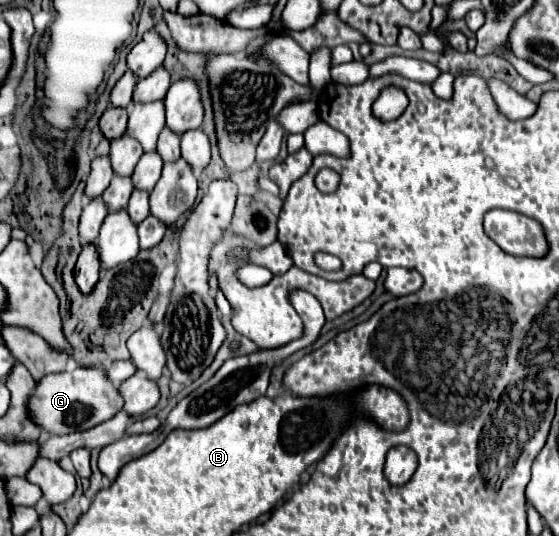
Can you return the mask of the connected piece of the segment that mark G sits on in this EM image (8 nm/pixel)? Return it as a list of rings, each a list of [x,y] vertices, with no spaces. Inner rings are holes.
[[[65,370],[57,374],[49,374],[41,378],[35,386],[35,390],[29,396],[27,412],[29,418],[35,420],[37,426],[41,426],[45,432],[53,436],[63,436],[71,432],[89,430],[109,418],[113,418],[123,406],[123,400],[119,396],[119,384],[113,384],[103,370]]]

